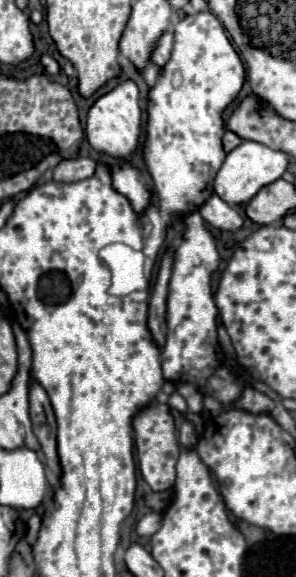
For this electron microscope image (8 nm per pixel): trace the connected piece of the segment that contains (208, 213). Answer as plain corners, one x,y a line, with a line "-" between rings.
212,194
200,206
200,214
212,228
218,228
224,232
236,232
242,226
242,216
224,200
220,200
216,194

